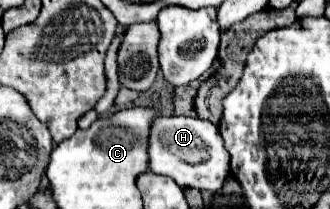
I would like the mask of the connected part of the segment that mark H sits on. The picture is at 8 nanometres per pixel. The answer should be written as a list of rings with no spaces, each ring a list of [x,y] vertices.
[[[156,117],[150,125],[148,157],[150,171],[172,177],[182,189],[198,187],[200,191],[206,189],[210,193],[216,193],[222,187],[224,179],[230,175],[230,155],[224,149],[218,127],[198,117]]]

